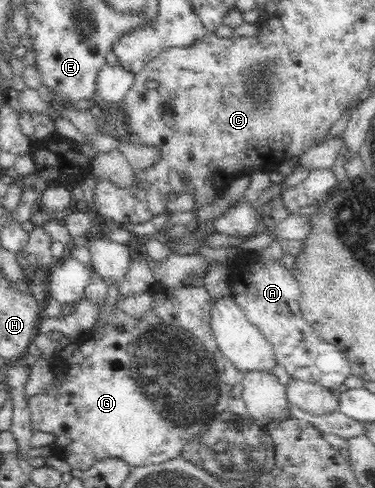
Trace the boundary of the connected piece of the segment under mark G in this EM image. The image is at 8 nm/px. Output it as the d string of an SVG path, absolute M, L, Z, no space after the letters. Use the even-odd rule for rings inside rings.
M157 285L151 291L152 305L149 306L150 309L141 318L132 317L118 308L113 309L111 315L105 318L107 319L107 323L103 327L93 329L78 344L77 349L73 351L71 357L59 358L59 363L53 363L55 371L53 371L53 379L51 379L52 385L49 387L47 393L39 393L38 395L33 395L33 397L28 397L28 410L31 412L31 428L35 431L43 431L43 433L53 433L55 441L52 447L55 454L67 461L72 469L79 469L83 472L87 471L91 465L95 465L97 461L101 461L105 457L122 457L127 463L133 465L133 467L161 463L161 461L167 461L167 459L179 456L183 447L195 435L203 432L214 418L219 422L229 422L240 418L227 407L232 395L231 389L240 383L240 371L233 365L232 361L223 357L219 346L216 344L210 319L212 299L207 289L204 287L184 286L171 288L167 293L161 291L161 289L165 289L165 287Z

